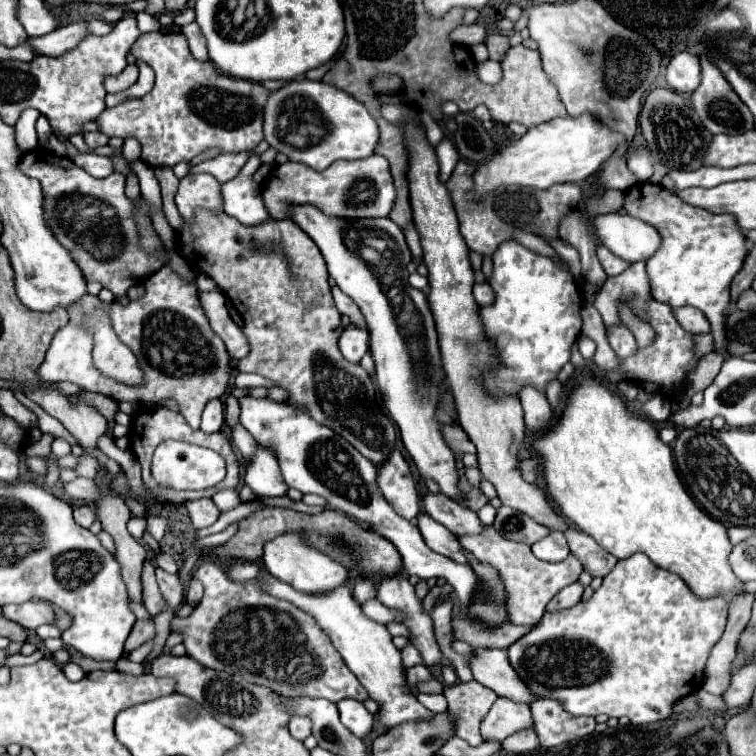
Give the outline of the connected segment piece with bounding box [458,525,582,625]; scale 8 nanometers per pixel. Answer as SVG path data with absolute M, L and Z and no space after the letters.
M486 525L476 535L460 535L458 541L480 563L490 565L498 571L498 577L500 577L500 581L504 585L504 591L506 591L508 619L516 625L536 625L544 615L546 603L560 589L578 581L578 577L582 573L582 563L574 555L568 555L568 559L564 563L542 563L540 559L534 559L532 551L530 551L530 545L510 541L510 539L502 539L502 535L492 525Z

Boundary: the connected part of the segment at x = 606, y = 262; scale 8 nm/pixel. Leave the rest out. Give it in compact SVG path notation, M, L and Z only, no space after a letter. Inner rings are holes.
M600 245L600 247L598 247L598 259L600 259L600 263L602 263L602 267L604 267L604 271L606 271L606 275L608 275L608 277L620 275L622 271L626 271L626 269L630 267L630 263L628 263L628 261L624 261L624 259L616 257L616 255L614 255L614 253L610 253L604 245Z

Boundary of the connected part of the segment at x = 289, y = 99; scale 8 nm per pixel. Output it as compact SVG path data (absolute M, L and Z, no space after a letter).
M298 79L270 95L264 111L264 137L290 161L324 171L338 159L354 161L374 155L380 131L368 109L346 91L324 81Z

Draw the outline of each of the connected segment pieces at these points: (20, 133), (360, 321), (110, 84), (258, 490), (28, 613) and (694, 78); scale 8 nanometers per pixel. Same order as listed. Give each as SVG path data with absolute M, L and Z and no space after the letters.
M30 109L30 111L24 111L16 123L16 143L22 151L32 151L38 147L38 141L36 141L36 119L38 119L38 111Z
M336 285L332 287L332 295L334 295L334 303L336 303L336 307L338 307L338 311L340 311L342 315L348 315L354 325L366 327L366 321L364 321L364 317L362 317L362 313L360 313L358 305L356 305L348 295L344 295Z
M128 65L120 75L112 75L110 79L104 79L106 91L108 93L118 93L118 91L128 89L130 85L134 85L136 79L138 79L138 67L136 65Z
M258 445L256 453L250 457L244 481L258 497L260 495L280 497L280 495L286 495L286 489L288 489L280 475L280 467L274 451L262 445Z
M28 601L22 605L4 605L2 613L26 629L36 629L44 623L48 623L48 625L56 623L54 609L46 601L40 601L40 603Z
M686 51L676 53L666 67L666 81L676 93L692 93L700 85L700 59Z

